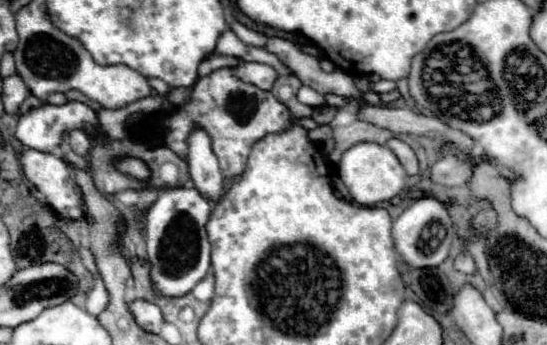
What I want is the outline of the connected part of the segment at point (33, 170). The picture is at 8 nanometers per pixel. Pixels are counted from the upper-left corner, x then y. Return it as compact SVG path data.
M24 149L18 155L18 161L20 161L20 167L24 169L26 179L42 193L40 197L58 215L64 215L64 217L70 217L70 219L82 217L82 213L84 213L84 201L82 201L82 195L80 195L80 187L76 187L72 169L70 169L70 165L66 161L62 161L60 157L54 157L52 153L44 153L44 151L38 151L38 149Z

